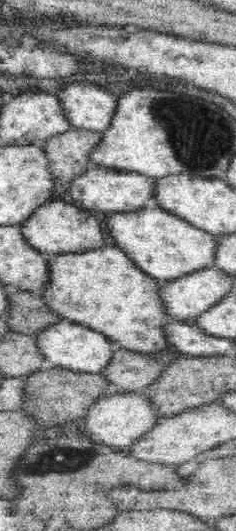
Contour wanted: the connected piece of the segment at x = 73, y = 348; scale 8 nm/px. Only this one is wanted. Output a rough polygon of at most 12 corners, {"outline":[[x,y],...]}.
{"outline":[[60,319],[35,334],[44,369],[106,369],[114,344]]}

